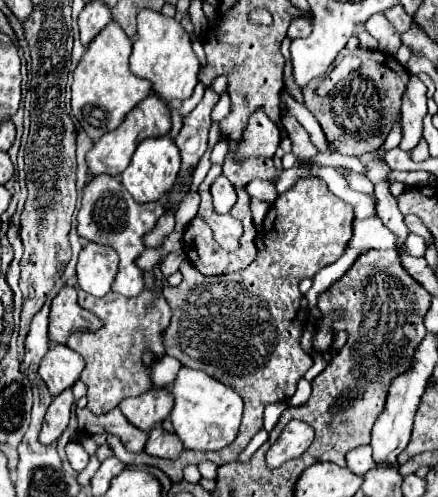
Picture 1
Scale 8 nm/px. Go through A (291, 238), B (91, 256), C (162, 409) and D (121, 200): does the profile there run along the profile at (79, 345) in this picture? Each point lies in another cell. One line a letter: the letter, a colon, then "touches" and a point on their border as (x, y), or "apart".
A: touches (169, 321)
B: touches (94, 295)
C: touches (134, 395)
D: touches (135, 295)

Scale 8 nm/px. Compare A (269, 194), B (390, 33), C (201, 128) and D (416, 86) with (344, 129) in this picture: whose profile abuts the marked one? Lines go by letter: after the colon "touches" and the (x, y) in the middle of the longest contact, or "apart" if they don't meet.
A: apart
B: touches (385, 53)
C: apart
D: touches (402, 94)

